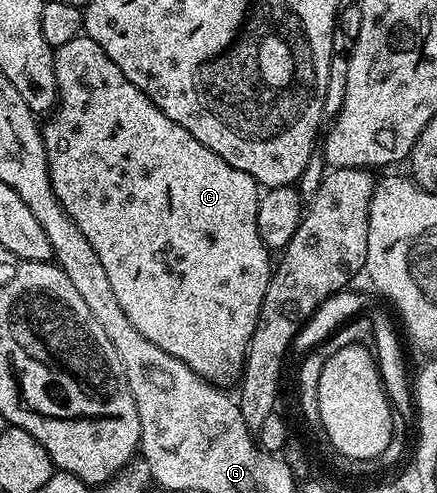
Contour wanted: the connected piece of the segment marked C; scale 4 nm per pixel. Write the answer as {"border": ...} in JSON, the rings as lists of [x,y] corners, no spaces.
{"border":[[[83,33],[77,35],[68,45],[60,45],[54,52],[54,76],[58,86],[58,102],[52,114],[41,124],[42,141],[46,150],[48,161],[48,173],[52,181],[52,189],[60,201],[60,205],[72,217],[72,221],[88,237],[88,245],[96,249],[96,257],[104,265],[104,273],[108,273],[108,281],[112,285],[112,293],[116,293],[116,301],[120,303],[120,309],[124,311],[124,317],[136,327],[136,329],[152,341],[152,345],[160,345],[164,353],[172,353],[192,373],[196,373],[201,379],[214,384],[215,387],[230,389],[241,380],[242,366],[246,364],[246,351],[250,347],[250,339],[254,336],[254,330],[260,317],[260,309],[264,301],[264,293],[268,289],[268,281],[272,274],[272,252],[270,248],[260,241],[256,229],[256,209],[260,198],[260,185],[251,175],[240,169],[232,169],[224,157],[212,153],[188,129],[176,125],[172,117],[164,117],[158,106],[149,99],[120,69],[116,69],[116,61],[96,45]]]}

